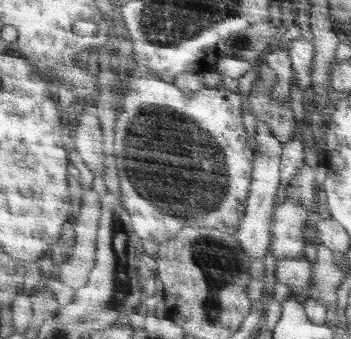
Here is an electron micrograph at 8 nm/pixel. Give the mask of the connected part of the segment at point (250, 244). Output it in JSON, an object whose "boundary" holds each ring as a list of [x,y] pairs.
{"boundary":[[[257,119],[256,141],[256,168],[254,169],[254,182],[250,193],[248,212],[241,223],[240,230],[236,233],[236,238],[240,241],[240,247],[245,249],[252,259],[265,257],[269,253],[269,247],[273,246],[274,239],[273,225],[275,221],[276,209],[279,206],[278,195],[282,186],[282,161],[284,158],[284,143],[275,135],[272,125],[269,122]]]}

